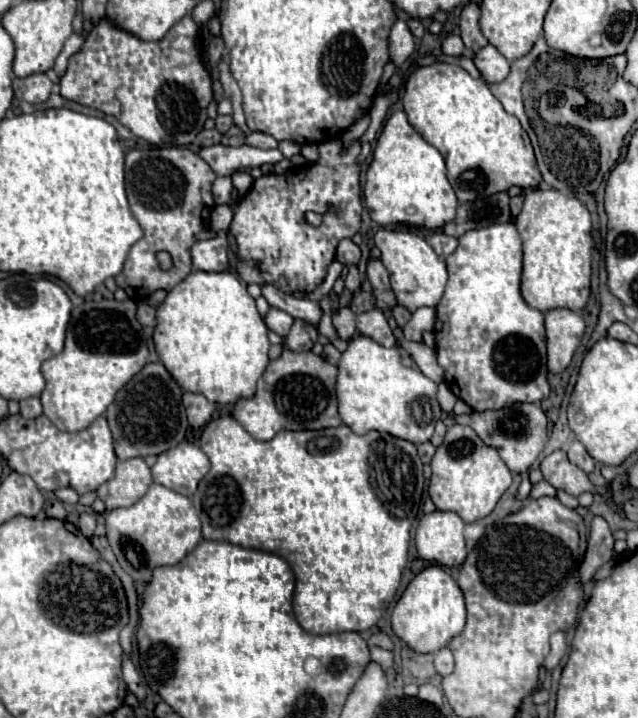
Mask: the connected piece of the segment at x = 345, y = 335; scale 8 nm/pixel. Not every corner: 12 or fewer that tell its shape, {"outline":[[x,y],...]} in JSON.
{"outline":[[349,308],[333,314],[333,326],[343,340],[355,334],[355,314]]}

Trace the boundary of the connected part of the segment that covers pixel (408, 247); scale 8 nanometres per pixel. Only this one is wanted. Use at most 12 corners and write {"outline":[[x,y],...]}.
{"outline":[[379,228],[401,306],[437,306],[445,262],[421,236]]}

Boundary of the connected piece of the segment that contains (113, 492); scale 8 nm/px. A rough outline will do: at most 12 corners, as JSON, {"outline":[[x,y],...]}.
{"outline":[[143,458],[117,462],[95,492],[107,510],[133,506],[149,488]]}

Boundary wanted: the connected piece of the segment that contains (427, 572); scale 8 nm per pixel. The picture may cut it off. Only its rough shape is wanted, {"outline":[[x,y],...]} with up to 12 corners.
{"outline":[[440,565],[419,572],[391,614],[411,650],[445,648],[465,600]]}

